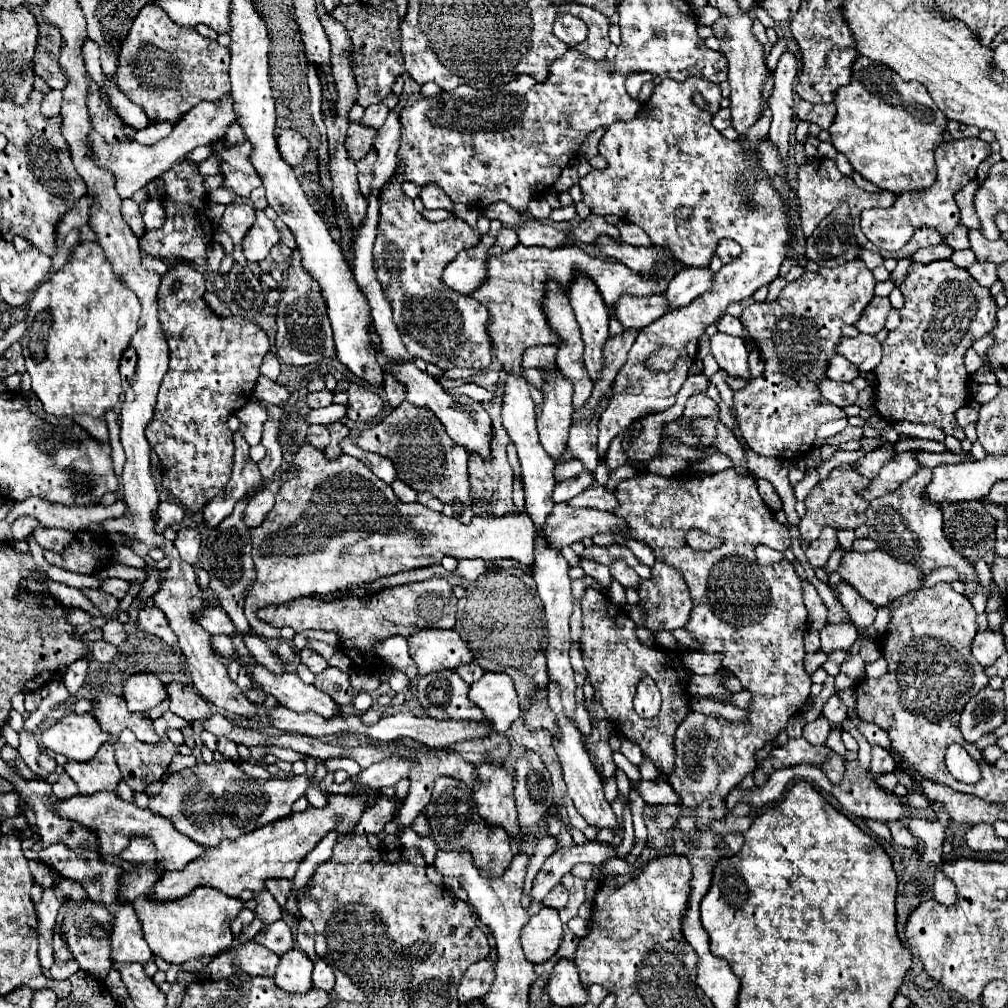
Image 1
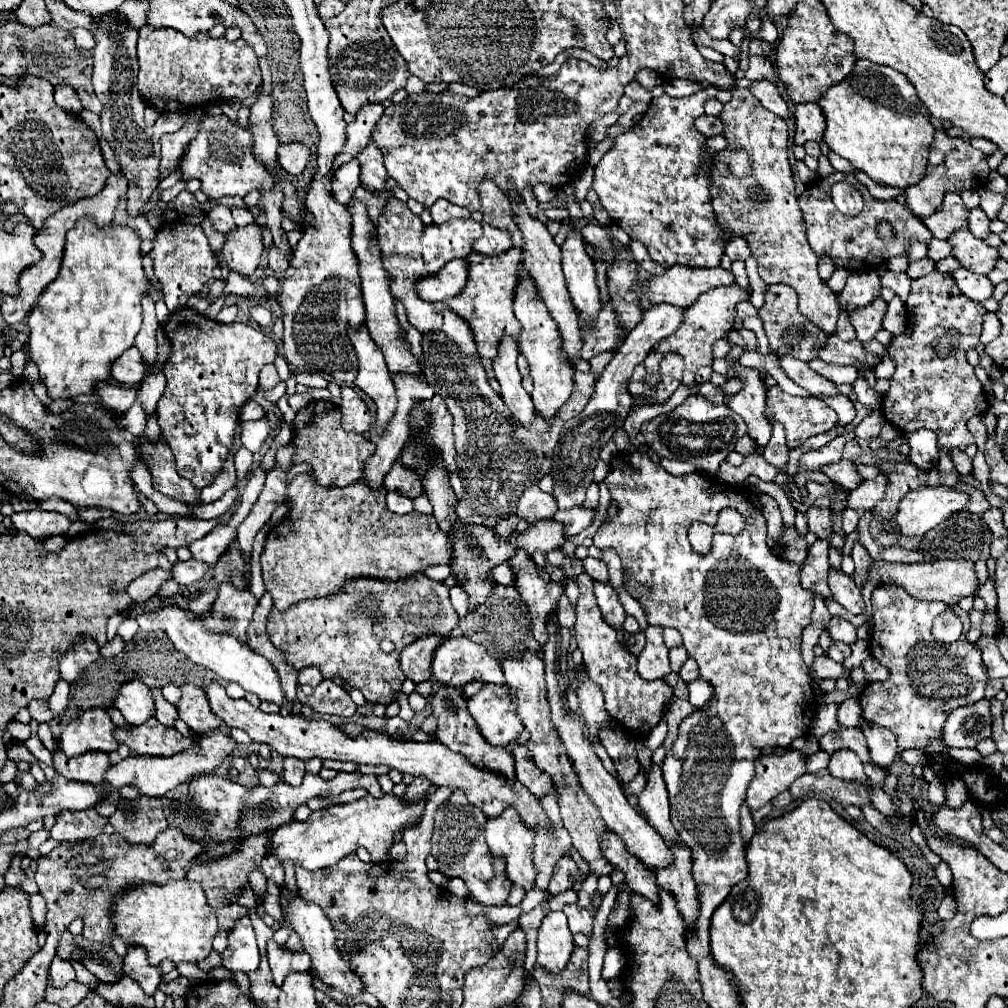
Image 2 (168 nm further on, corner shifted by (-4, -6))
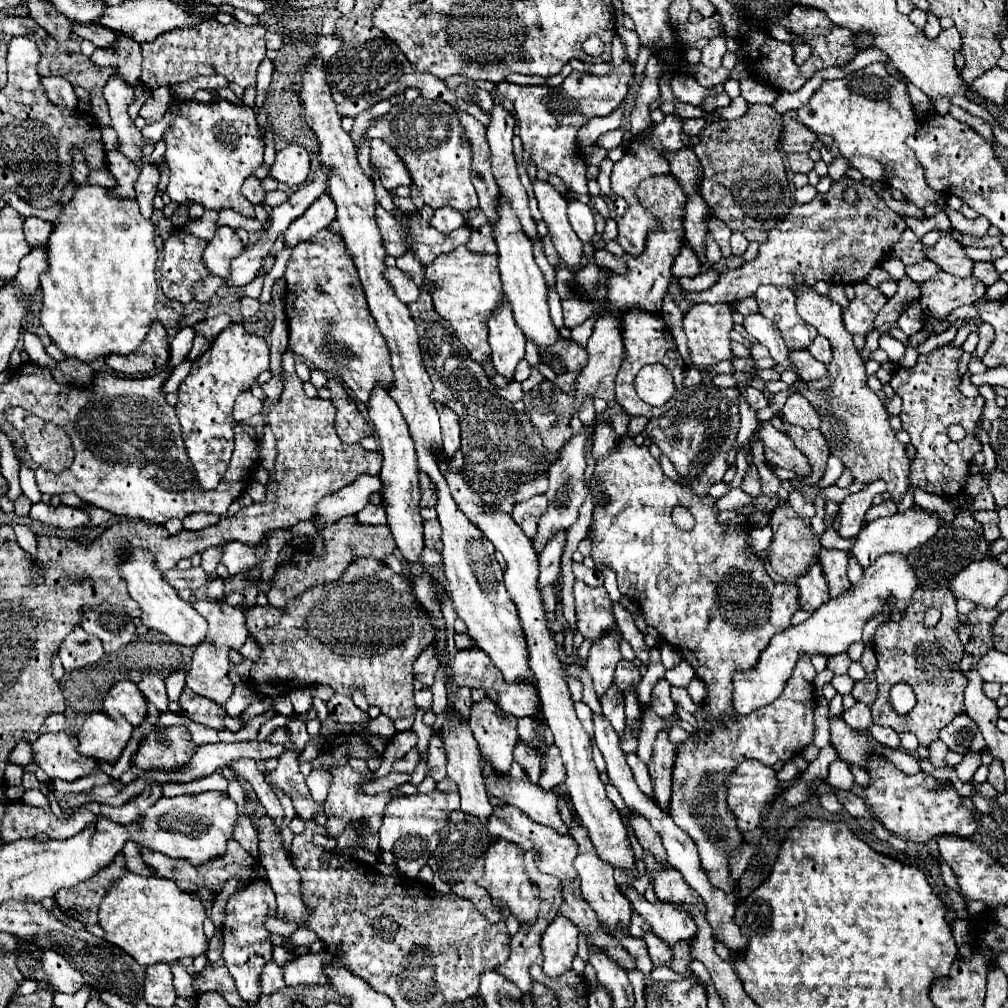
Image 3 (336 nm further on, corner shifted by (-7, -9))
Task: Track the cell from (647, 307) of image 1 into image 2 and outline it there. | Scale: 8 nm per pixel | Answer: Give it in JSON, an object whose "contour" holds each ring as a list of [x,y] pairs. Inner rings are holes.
{"contour":[[[611,302],[603,306],[601,314],[597,316],[597,322],[599,324],[595,324],[593,334],[583,330],[583,340],[585,340],[585,346],[581,352],[583,360],[591,360],[595,354],[619,346],[627,336],[627,330],[617,320],[617,312],[611,308]]]}

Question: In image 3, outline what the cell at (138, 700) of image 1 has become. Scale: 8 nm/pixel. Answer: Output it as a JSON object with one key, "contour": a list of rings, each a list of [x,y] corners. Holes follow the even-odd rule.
{"contour":[[[120,681],[116,683],[106,695],[104,695],[104,713],[112,719],[124,717],[134,727],[140,727],[146,717],[146,699],[140,695],[138,687],[132,681]]]}

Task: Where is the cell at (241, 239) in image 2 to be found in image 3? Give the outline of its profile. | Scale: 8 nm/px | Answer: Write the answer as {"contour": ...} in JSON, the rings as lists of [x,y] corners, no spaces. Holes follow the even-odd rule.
{"contour":[[[218,227],[218,231],[214,233],[214,237],[208,241],[206,251],[202,253],[202,263],[204,267],[218,275],[218,277],[226,277],[230,271],[230,261],[242,253],[242,243],[236,237],[236,231],[230,227]]]}

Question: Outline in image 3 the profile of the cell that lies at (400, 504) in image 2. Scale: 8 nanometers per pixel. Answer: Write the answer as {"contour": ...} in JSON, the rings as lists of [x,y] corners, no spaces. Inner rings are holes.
{"contour":[[[368,505],[362,511],[358,511],[356,515],[356,523],[360,525],[386,525],[386,511],[384,505]]]}

